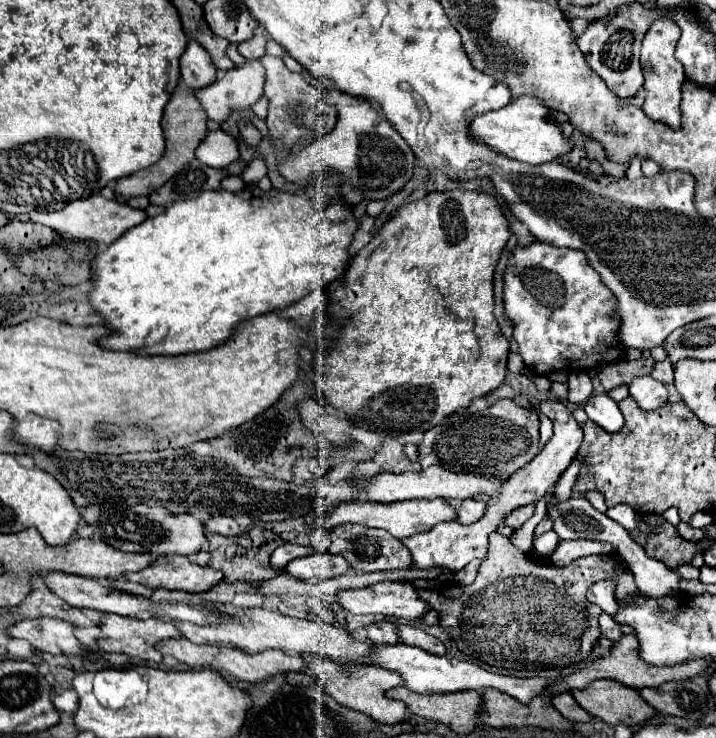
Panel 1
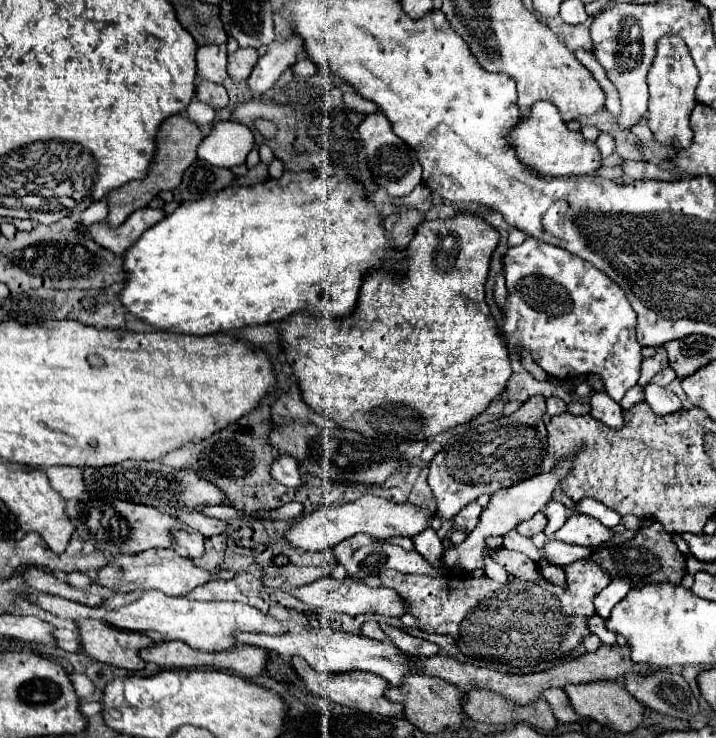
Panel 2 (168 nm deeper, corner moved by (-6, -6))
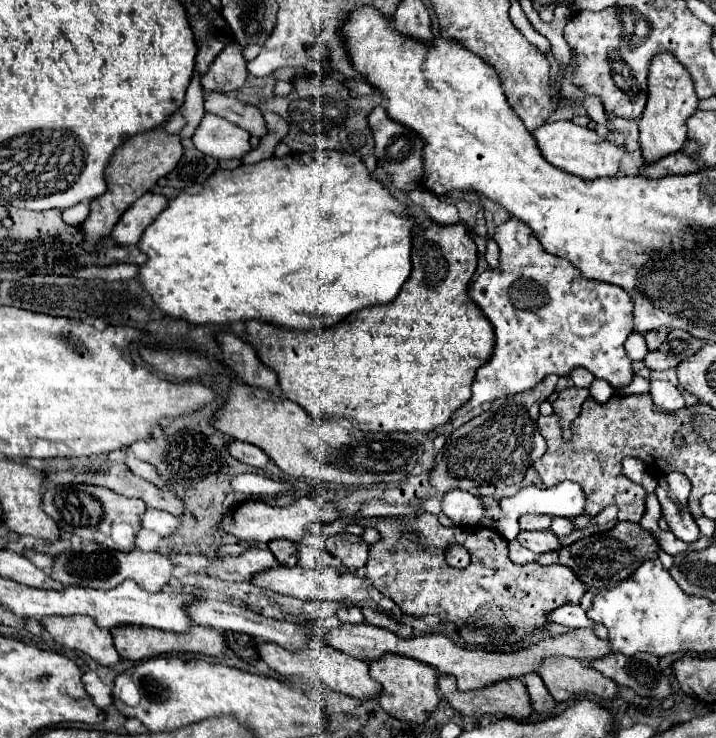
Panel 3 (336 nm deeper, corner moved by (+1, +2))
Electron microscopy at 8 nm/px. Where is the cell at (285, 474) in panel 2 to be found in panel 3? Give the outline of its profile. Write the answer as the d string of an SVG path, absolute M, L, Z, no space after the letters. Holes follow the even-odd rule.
M232 441L230 445L230 453L232 457L236 457L238 461L244 461L252 467L260 467L264 469L268 463L270 463L270 457L256 445L250 445L250 443L240 443L240 441Z

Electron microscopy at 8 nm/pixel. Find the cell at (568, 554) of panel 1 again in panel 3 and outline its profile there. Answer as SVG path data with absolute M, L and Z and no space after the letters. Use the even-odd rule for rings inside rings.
M520 531L518 541L530 549L534 555L556 551L562 547L560 539L552 531Z

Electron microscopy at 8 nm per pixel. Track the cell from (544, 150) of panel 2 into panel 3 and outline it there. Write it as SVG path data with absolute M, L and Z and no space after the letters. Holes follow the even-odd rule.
M554 121L544 123L534 131L542 157L552 163L554 167L578 175L582 179L596 179L596 177L612 177L620 169L620 159L624 155L624 147L618 147L602 137L590 127L578 127L572 121Z

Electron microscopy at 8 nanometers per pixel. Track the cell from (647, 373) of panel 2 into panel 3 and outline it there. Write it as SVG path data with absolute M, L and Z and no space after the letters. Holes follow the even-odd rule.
M660 327L660 329L654 329L654 331L648 331L646 337L646 345L648 345L648 351L656 351L660 347L660 343L666 339L668 335L668 329L666 327Z

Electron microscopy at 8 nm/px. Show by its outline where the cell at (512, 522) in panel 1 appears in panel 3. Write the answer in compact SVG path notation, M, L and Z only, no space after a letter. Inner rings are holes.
M530 513L530 515L524 515L524 517L520 517L520 529L526 529L526 531L544 531L544 529L550 529L550 521L552 521L552 517L548 517L548 515L534 515L534 513Z

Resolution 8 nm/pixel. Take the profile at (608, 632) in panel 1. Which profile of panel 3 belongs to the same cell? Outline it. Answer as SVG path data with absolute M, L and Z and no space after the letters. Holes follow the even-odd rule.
M564 605L564 607L558 607L556 611L550 613L550 619L554 623L560 623L560 625L568 625L568 627L588 627L592 625L594 621L586 617L586 611L580 607L580 605Z

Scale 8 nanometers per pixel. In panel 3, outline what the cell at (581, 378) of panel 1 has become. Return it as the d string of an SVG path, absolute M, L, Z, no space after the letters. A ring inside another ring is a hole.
M584 367L574 369L574 371L570 373L570 379L574 381L574 385L576 385L576 387L590 387L590 383L594 381L592 373L588 373Z

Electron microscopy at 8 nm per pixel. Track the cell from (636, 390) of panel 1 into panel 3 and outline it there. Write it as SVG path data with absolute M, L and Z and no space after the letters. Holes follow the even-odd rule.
M650 381L650 395L654 405L664 411L676 411L684 407L682 393L668 381Z

